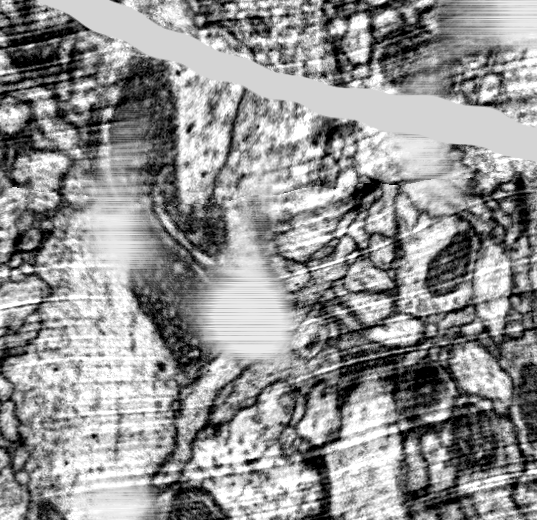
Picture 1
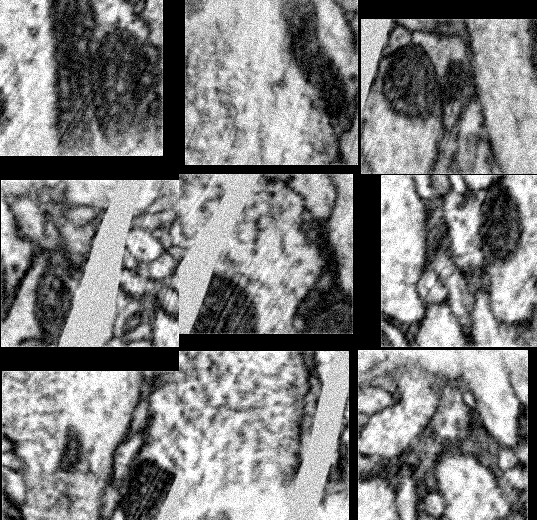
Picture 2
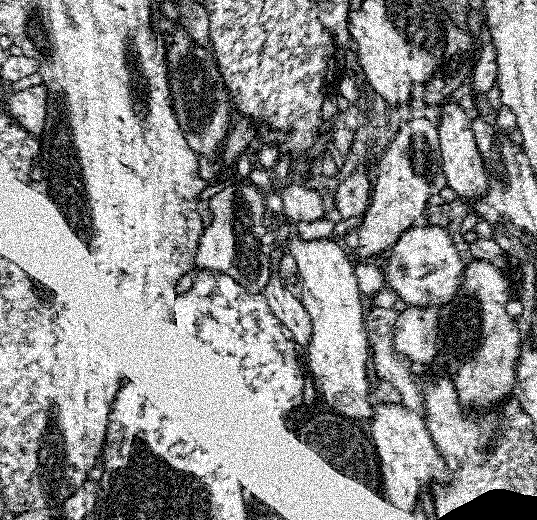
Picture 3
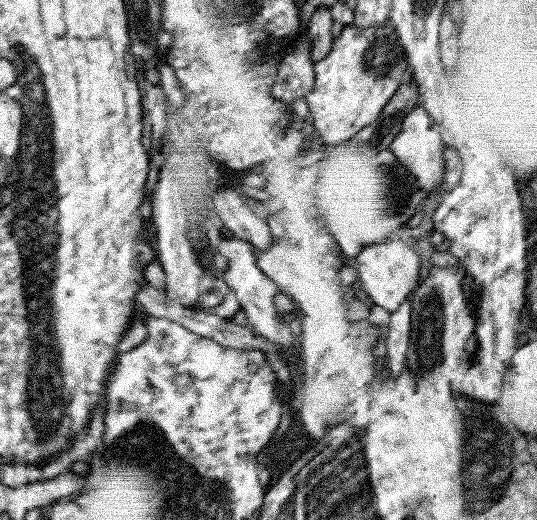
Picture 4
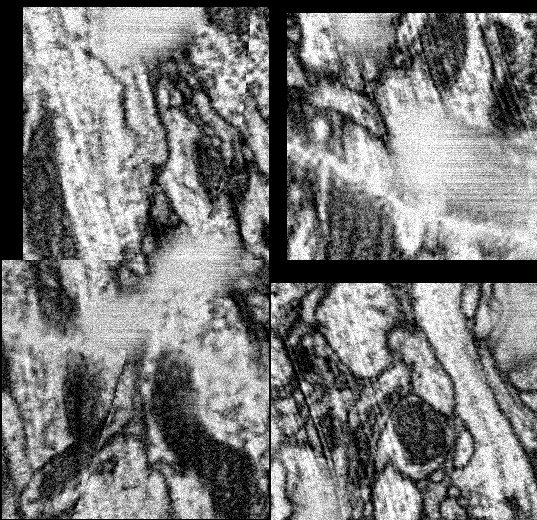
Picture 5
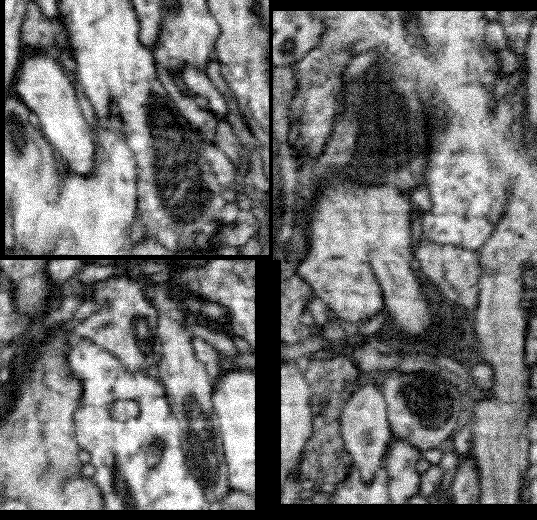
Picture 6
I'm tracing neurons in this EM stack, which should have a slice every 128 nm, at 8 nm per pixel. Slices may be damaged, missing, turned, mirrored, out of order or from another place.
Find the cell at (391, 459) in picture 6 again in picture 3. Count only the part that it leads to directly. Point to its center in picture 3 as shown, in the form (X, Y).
(417, 329)

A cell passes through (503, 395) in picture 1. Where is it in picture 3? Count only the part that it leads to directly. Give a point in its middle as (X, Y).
(424, 265)

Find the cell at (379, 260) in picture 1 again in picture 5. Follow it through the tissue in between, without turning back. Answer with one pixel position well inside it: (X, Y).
(328, 433)

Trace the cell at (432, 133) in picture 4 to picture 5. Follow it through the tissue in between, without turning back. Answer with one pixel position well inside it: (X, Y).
(431, 383)

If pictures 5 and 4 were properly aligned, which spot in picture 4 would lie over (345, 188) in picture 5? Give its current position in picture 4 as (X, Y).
(292, 454)

